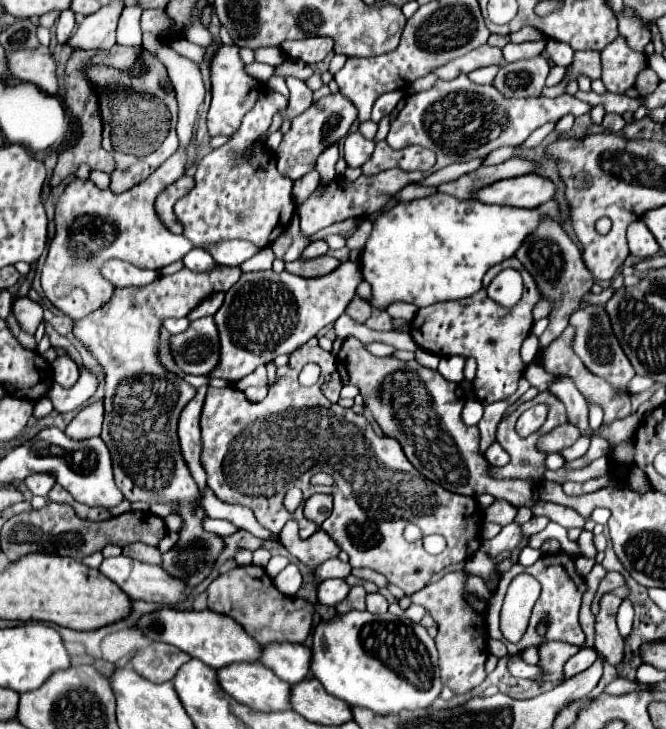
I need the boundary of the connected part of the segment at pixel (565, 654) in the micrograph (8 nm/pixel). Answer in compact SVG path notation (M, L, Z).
M546 640L538 646L538 656L540 662L538 666L542 668L542 674L536 676L534 680L540 682L562 682L566 680L564 676L564 664L570 656L574 656L580 648L578 646L570 646L564 642L554 642L554 640Z

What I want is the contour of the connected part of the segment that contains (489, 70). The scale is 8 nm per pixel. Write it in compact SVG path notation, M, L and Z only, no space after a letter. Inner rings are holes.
M484 66L484 68L478 68L478 70L470 72L468 78L474 80L476 84L492 84L496 72L498 72L498 66Z

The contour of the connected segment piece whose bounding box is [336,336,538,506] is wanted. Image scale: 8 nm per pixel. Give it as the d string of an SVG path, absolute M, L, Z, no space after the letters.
M354 336L344 340L336 356L336 370L342 384L360 388L364 404L382 432L402 444L410 464L428 480L462 496L480 496L488 492L514 506L534 506L538 502L538 486L534 482L494 478L490 474L490 464L484 454L480 454L478 428L466 426L460 416L466 404L466 392L460 384L448 382L438 370L424 368L416 360L402 362L398 358L372 356Z

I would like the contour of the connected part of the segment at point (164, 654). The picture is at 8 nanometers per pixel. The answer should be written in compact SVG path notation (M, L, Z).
M152 642L146 648L140 648L134 658L130 660L130 666L134 672L138 672L142 678L162 684L174 678L178 668L186 664L190 656L184 652L178 652L178 648L164 644L164 642Z

